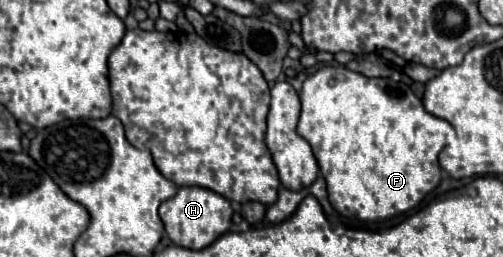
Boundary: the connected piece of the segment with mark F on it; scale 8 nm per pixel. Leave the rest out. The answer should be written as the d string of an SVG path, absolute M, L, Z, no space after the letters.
M325 65L307 77L299 95L301 117L297 133L313 147L321 175L327 181L329 201L341 215L349 211L363 221L389 219L417 207L419 201L439 185L441 167L437 155L447 145L451 125L427 113L409 85L391 79L367 79L343 65Z

